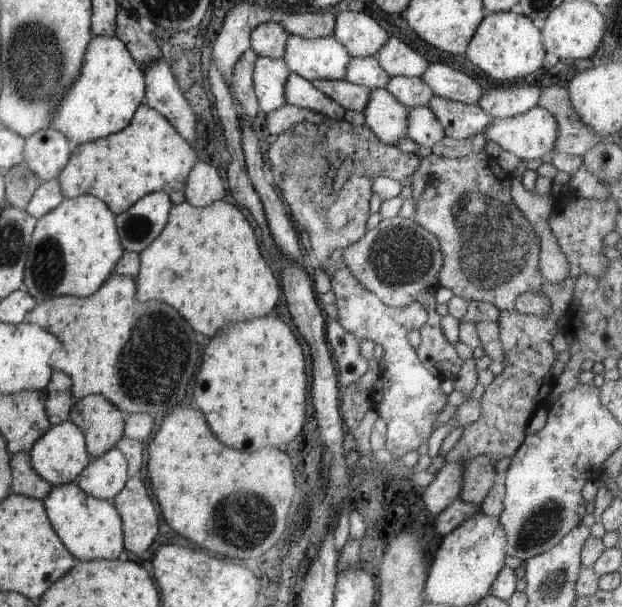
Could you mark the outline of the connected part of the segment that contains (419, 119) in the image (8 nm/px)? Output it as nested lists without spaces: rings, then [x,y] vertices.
[[[428,106],[409,109],[407,118],[407,138],[419,146],[432,148],[445,137],[443,126]]]

